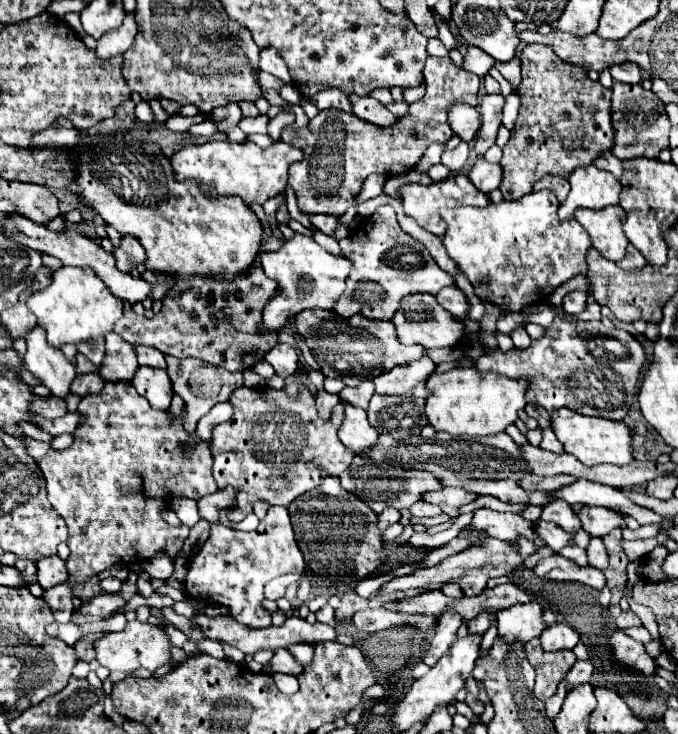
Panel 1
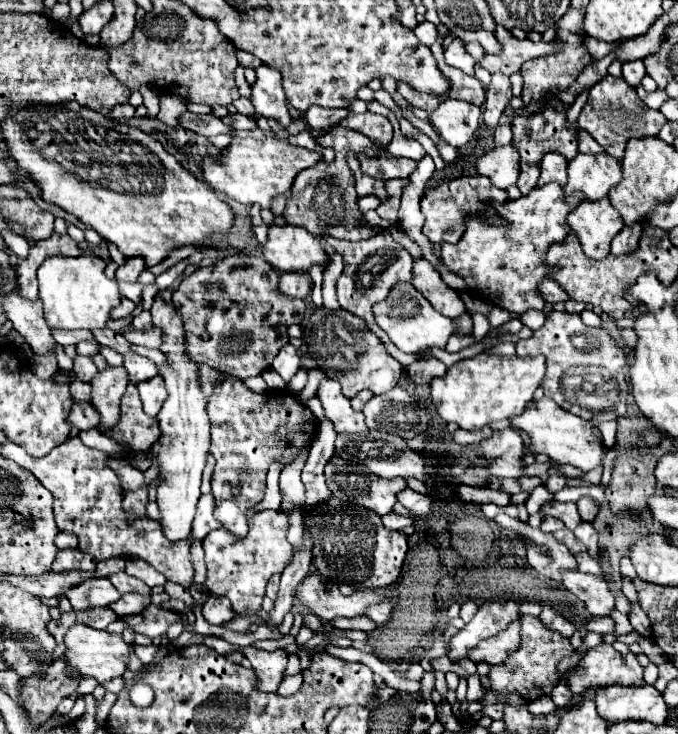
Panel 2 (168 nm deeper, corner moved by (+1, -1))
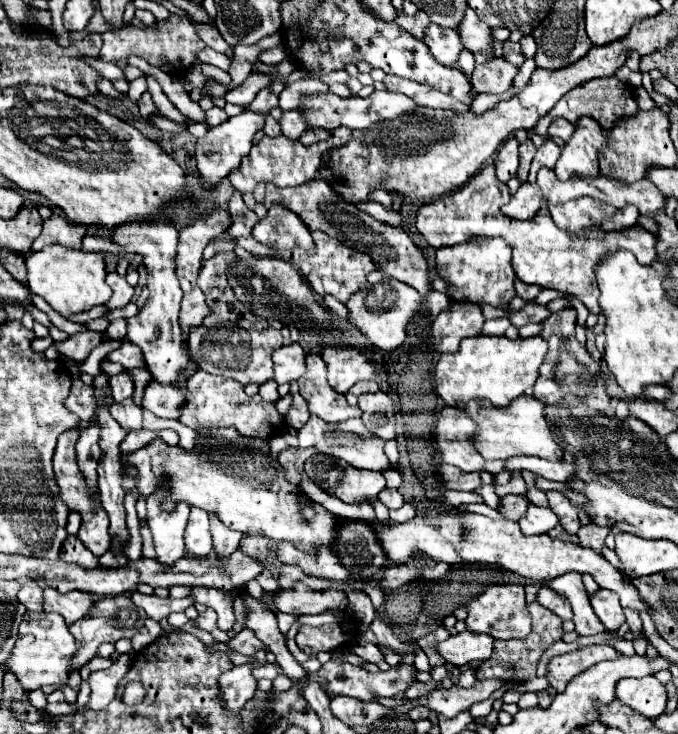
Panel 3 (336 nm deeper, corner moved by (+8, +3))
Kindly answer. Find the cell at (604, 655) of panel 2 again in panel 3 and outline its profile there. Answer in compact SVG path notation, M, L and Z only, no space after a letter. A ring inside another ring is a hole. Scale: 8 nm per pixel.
M593 644L593 646L583 646L575 652L569 652L569 654L563 654L563 656L555 656L549 666L547 666L547 678L549 678L549 684L557 690L557 692L563 692L563 688L577 676L581 674L583 670L603 662L603 660L613 660L613 658L619 658L621 652L615 650L613 646L599 646L599 644Z

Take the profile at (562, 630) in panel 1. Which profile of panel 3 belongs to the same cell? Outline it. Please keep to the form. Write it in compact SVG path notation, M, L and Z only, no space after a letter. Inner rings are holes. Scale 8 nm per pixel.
M541 586L539 594L537 594L537 602L541 606L545 606L547 610L551 610L553 614L557 614L561 620L571 620L571 608L567 608L567 602L563 600L563 596L559 596L555 590L551 590L549 586Z

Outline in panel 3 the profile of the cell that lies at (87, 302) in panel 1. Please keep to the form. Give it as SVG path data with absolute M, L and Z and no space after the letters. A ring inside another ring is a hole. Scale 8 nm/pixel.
M45 246L39 252L31 252L27 258L29 288L41 296L63 318L85 312L97 304L105 304L111 298L111 288L105 284L105 260L101 254L73 250L65 246Z

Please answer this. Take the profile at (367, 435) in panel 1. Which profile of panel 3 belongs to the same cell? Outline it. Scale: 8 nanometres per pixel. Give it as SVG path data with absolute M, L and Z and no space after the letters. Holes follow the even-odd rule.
M307 354L307 370L297 382L299 394L307 400L311 414L317 414L327 422L361 416L359 408L349 406L341 394L333 392L327 382L327 364L319 354Z

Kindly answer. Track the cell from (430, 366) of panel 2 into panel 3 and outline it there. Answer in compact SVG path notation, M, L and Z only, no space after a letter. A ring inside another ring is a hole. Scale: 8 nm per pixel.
M453 304L447 312L441 312L433 322L433 328L427 336L427 344L439 354L457 352L461 338L477 336L483 328L483 322L485 318L477 304Z

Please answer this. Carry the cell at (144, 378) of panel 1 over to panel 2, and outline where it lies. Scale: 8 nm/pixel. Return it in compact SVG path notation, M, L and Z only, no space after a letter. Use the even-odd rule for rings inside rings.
M154 376L152 380L140 382L138 390L140 390L142 404L144 404L144 412L150 414L152 418L156 418L156 414L160 412L164 400L166 400L166 388L162 384L162 376Z

